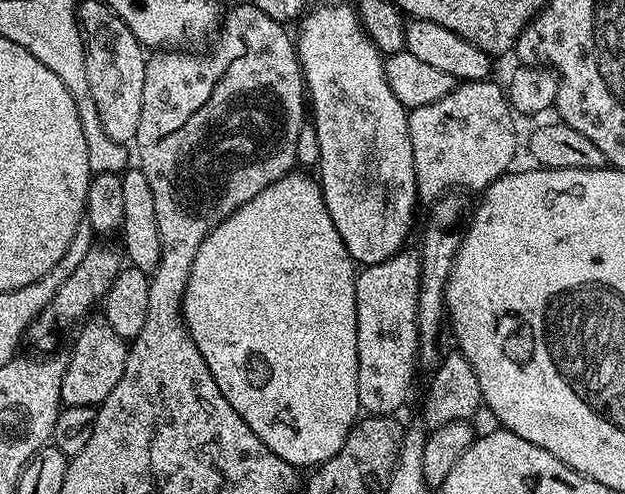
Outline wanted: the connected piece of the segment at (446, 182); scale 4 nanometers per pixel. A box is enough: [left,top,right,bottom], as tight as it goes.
[409,79,518,202]

